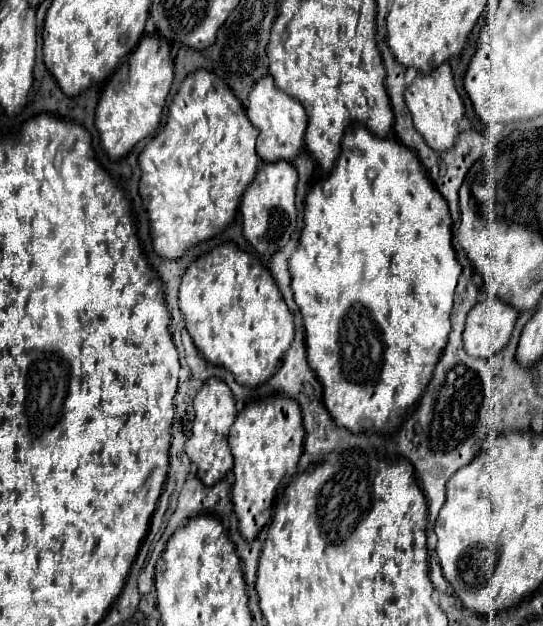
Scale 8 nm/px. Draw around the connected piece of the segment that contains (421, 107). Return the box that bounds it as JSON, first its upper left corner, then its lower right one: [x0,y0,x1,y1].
[405,63,465,151]

